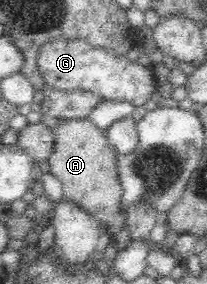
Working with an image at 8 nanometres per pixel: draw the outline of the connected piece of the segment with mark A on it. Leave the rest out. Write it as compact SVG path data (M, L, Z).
M64 119L54 126L54 152L50 154L48 164L50 172L63 186L59 202L74 203L81 206L94 220L98 221L103 233L113 235L126 229L127 213L124 210L122 196L124 189L118 173L118 153L109 143L106 132L86 119Z

